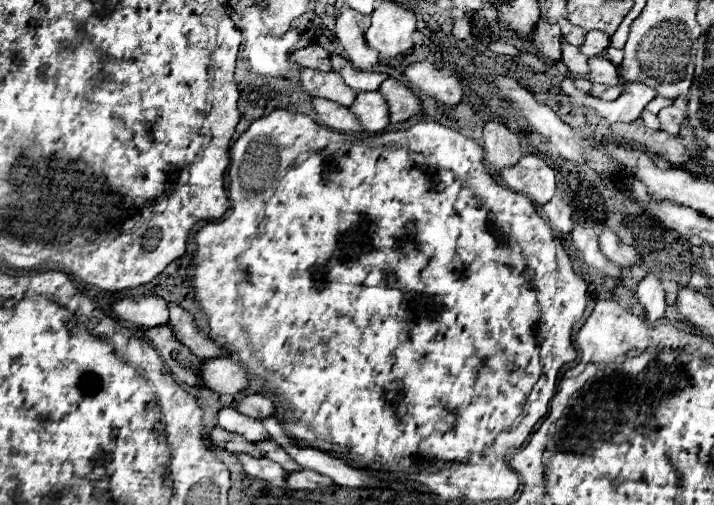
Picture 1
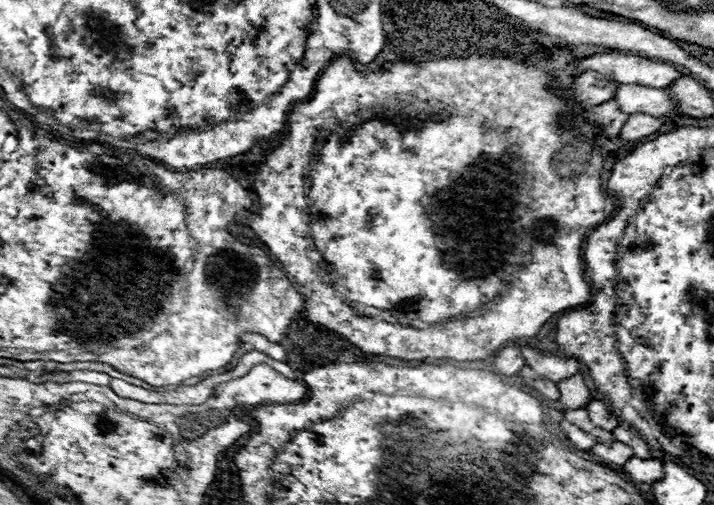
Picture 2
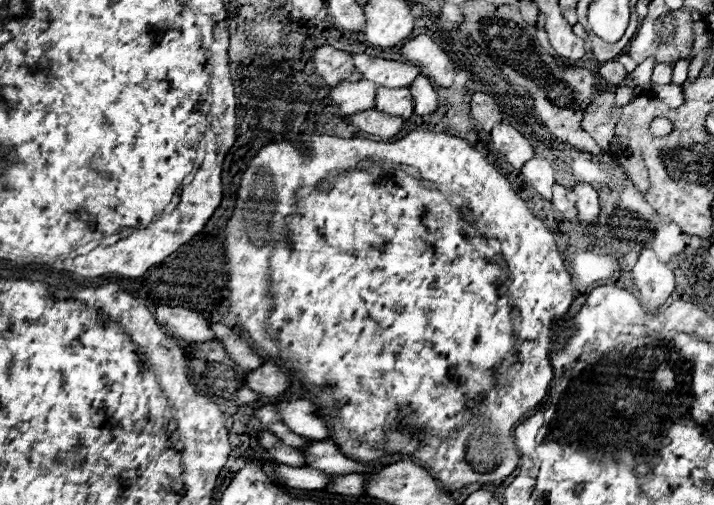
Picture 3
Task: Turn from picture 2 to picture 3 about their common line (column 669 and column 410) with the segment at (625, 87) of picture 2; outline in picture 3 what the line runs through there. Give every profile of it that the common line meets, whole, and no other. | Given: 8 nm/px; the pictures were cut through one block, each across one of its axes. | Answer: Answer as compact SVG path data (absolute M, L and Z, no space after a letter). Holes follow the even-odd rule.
M378 88L376 110L392 116L410 118L414 114L414 100L408 88Z

